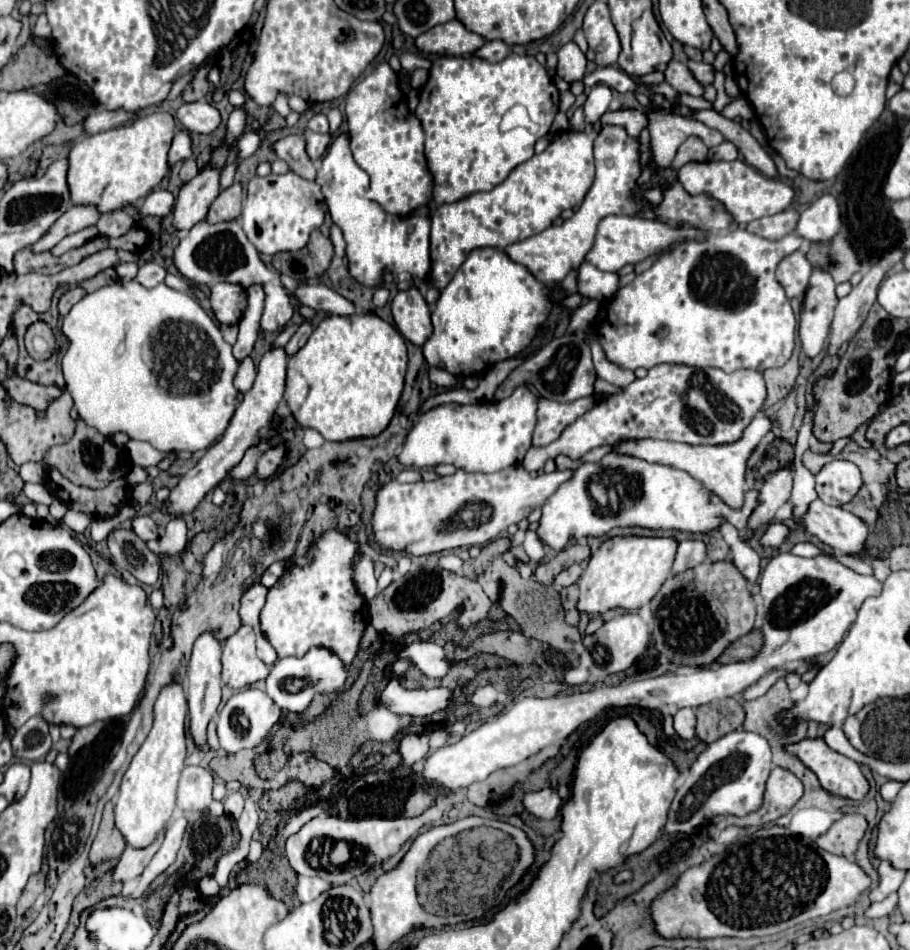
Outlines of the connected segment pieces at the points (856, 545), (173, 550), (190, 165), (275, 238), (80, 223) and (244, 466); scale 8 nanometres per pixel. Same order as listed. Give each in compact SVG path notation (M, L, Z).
M814 500L804 516L804 524L812 536L828 544L832 550L862 556L868 528L852 512Z
M180 516L172 518L164 528L164 534L158 540L150 540L148 548L154 554L180 554L188 544L186 538L186 524Z
M192 158L184 160L184 164L182 164L182 168L180 168L180 180L186 184L186 182L190 182L190 180L192 180L196 174L198 174L196 162L194 162Z
M294 172L270 174L266 178L254 176L248 184L248 194L242 206L242 228L260 254L274 256L286 250L300 250L306 246L310 232L324 222L322 204L324 196L320 186Z
M72 206L68 208L68 212L64 212L64 216L60 216L60 220L56 220L56 224L52 224L52 228L36 242L30 246L32 252L48 252L52 250L64 236L74 234L82 228L94 226L98 222L100 212L92 206Z
M260 440L256 446L252 446L246 454L244 454L244 458L242 458L242 462L232 470L232 478L234 480L244 480L244 478L248 478L254 470L256 470L256 462L258 462L258 458L266 452L266 448L268 448L268 442L266 440Z

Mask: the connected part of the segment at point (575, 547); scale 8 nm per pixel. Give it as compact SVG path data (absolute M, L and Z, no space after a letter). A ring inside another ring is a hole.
M572 544L568 548L564 548L562 552L558 552L550 562L546 564L538 564L536 566L536 580L542 582L542 584L552 584L548 580L552 580L558 572L562 572L564 568L572 566L574 562L584 562L586 558L590 558L590 548L588 544ZM544 568L544 570L542 570Z

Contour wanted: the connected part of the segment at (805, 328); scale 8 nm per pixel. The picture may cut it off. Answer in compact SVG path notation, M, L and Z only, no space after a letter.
M822 270L812 272L798 324L802 350L808 358L816 356L828 338L834 308L838 302L834 288L836 284L828 272Z

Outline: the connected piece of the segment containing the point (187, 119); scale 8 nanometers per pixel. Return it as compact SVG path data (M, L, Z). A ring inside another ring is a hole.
M206 100L192 102L192 104L182 104L178 110L178 120L188 132L198 132L198 134L210 134L214 132L222 118L216 106L212 106Z

